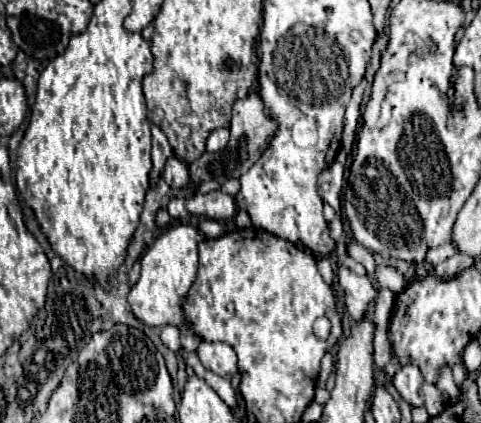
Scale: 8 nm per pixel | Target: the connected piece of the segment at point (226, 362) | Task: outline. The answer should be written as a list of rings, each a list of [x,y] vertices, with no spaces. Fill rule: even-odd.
[[[202,341],[198,347],[198,357],[208,371],[220,377],[232,377],[238,373],[238,357],[228,343]]]

